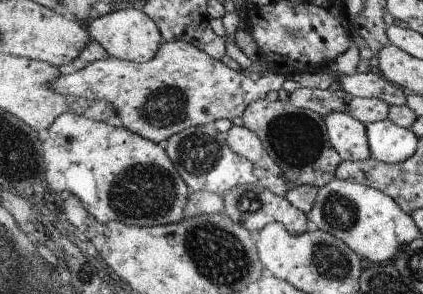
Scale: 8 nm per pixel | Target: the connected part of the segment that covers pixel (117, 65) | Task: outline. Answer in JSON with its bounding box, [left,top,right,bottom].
[52,41,285,145]

